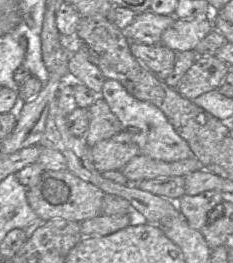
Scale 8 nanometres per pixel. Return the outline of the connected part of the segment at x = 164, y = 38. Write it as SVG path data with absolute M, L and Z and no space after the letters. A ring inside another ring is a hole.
M205 17L175 19L161 36L161 44L174 51L192 51L214 29Z

